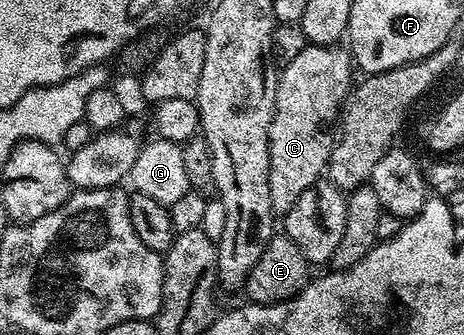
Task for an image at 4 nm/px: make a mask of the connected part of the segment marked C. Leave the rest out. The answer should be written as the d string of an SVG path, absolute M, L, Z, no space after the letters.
M308 44L305 47L285 64L284 71L279 71L274 120L268 129L270 204L280 216L298 204L298 196L302 196L306 188L325 177L344 99L354 86L354 63L347 49L339 45Z

